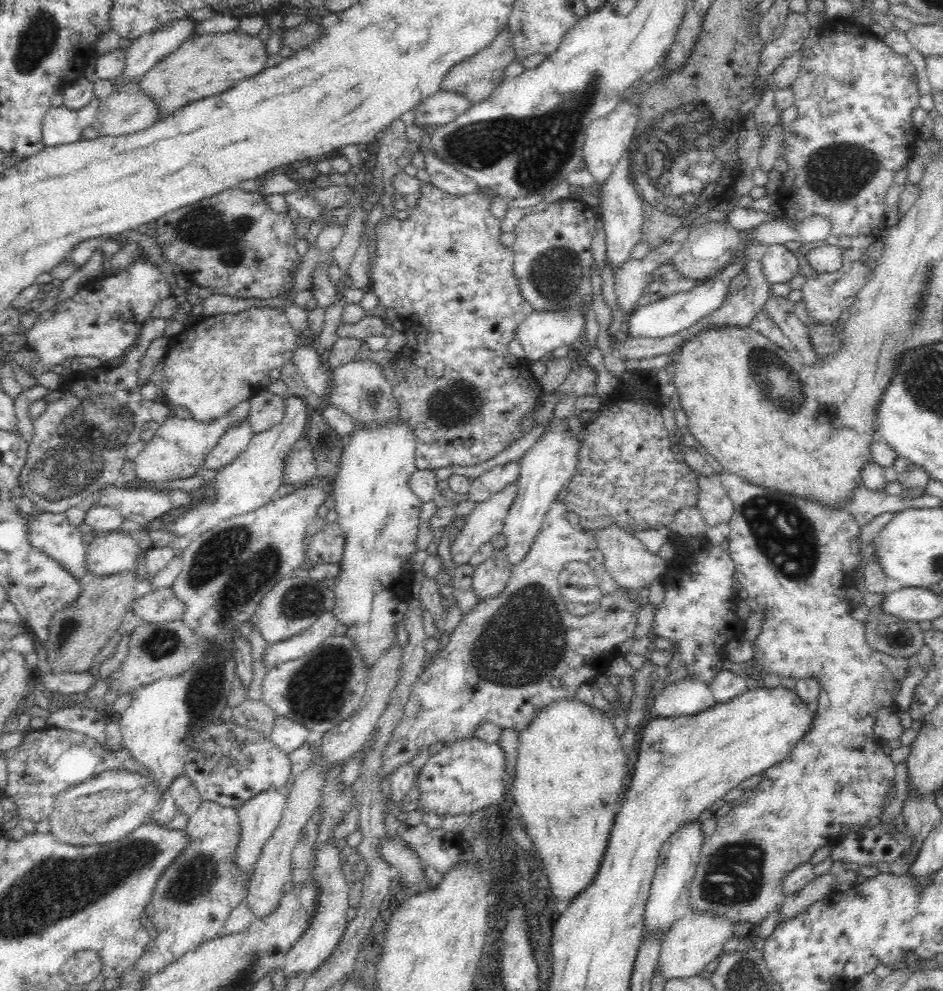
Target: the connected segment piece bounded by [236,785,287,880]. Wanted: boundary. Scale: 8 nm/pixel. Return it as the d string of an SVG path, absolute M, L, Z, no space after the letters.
M270 785L268 788L253 794L237 808L238 817L240 817L240 825L242 832L240 834L241 844L238 846L236 863L242 869L242 875L250 880L255 862L260 852L262 852L264 844L272 836L273 830L278 826L283 810L286 808L287 795L280 792L278 787Z

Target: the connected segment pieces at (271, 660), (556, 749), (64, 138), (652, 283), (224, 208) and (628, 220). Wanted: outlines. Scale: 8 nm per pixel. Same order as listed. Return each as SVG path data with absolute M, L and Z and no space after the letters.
M333 612L322 614L318 620L309 628L302 630L298 635L282 640L280 642L270 643L264 654L262 654L262 662L264 668L270 670L280 662L288 662L288 660L296 660L312 650L315 650L335 633L338 626L338 620Z
M560 698L560 700L550 702L548 706L542 706L534 714L533 719L530 719L529 723L517 733L519 737L517 742L516 766L514 776L507 780L507 797L512 800L512 807L514 807L517 816L519 816L522 827L529 835L538 858L543 860L552 892L560 900L569 902L583 888L586 888L586 885L594 878L595 872L598 870L599 860L602 858L606 846L608 846L608 835L612 828L613 818L615 812L619 809L618 804L622 799L622 782L628 777L626 768L626 762L628 762L627 754L625 753L624 746L622 746L621 737L618 737L618 731L616 731L613 719L608 717L602 710L592 708L590 704L576 700L576 698Z
M94 98L87 106L76 110L64 105L52 106L46 112L42 126L45 147L81 140L81 133L91 126L100 103Z
M671 261L660 263L652 271L648 284L637 298L637 304L645 305L677 292L692 290L703 281L680 274Z
M238 186L228 187L206 199L167 212L156 220L156 224L157 242L163 254L173 266L183 266L182 273L190 282L204 288L213 288L216 294L242 298L268 298L286 291L286 277L297 260L295 223L286 212L276 212L269 207L260 191L246 191Z
M628 150L614 171L603 182L601 187L602 216L604 233L606 234L606 258L607 264L616 272L624 262L632 259L632 250L642 243L642 226L644 225L643 214L645 213L641 196L638 196L637 188L634 188L633 180L630 178L630 164L632 164L632 150Z

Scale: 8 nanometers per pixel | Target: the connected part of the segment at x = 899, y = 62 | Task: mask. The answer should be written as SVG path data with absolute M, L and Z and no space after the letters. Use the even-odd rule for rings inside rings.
M828 19L825 24L823 24L821 30L819 31L819 39L812 48L810 52L802 58L802 66L800 66L800 72L798 73L797 80L794 80L791 88L794 90L795 106L798 107L798 117L791 123L783 126L783 137L782 137L782 148L780 148L780 157L786 161L788 165L788 170L783 174L782 186L778 190L778 205L780 209L784 212L784 218L787 222L791 224L800 223L806 218L820 218L826 219L829 222L829 232L826 239L823 241L818 241L814 243L808 243L802 245L799 250L796 251L798 262L799 262L799 272L802 274L807 274L807 281L805 285L801 288L803 291L803 300L806 302L808 314L811 320L816 319L816 321L822 321L822 323L830 323L838 321L842 310L848 309L854 302L858 291L868 282L872 274L872 269L867 268L860 264L860 258L864 255L868 255L867 248L874 242L880 240L882 232L887 229L887 220L885 218L886 208L884 199L886 198L886 191L890 188L890 185L894 183L894 176L896 172L900 171L909 162L909 158L918 149L916 140L919 136L918 128L916 124L912 121L911 114L914 109L919 107L919 94L917 86L913 84L913 79L916 79L916 74L914 72L914 66L908 58L903 56L898 56L891 52L891 49L882 41L877 40L875 37L866 34L864 28L858 28L854 24L848 24L848 22L838 22L838 31L834 32L834 26L836 22L832 22ZM822 244L837 246L842 250L842 266L835 270L833 273L818 273L810 268L807 264L806 254L814 247L820 246Z

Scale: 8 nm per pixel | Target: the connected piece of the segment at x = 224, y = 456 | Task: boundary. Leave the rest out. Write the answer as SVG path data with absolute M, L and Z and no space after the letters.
M249 417L230 425L223 430L214 448L206 455L202 468L221 469L248 448L254 435Z

